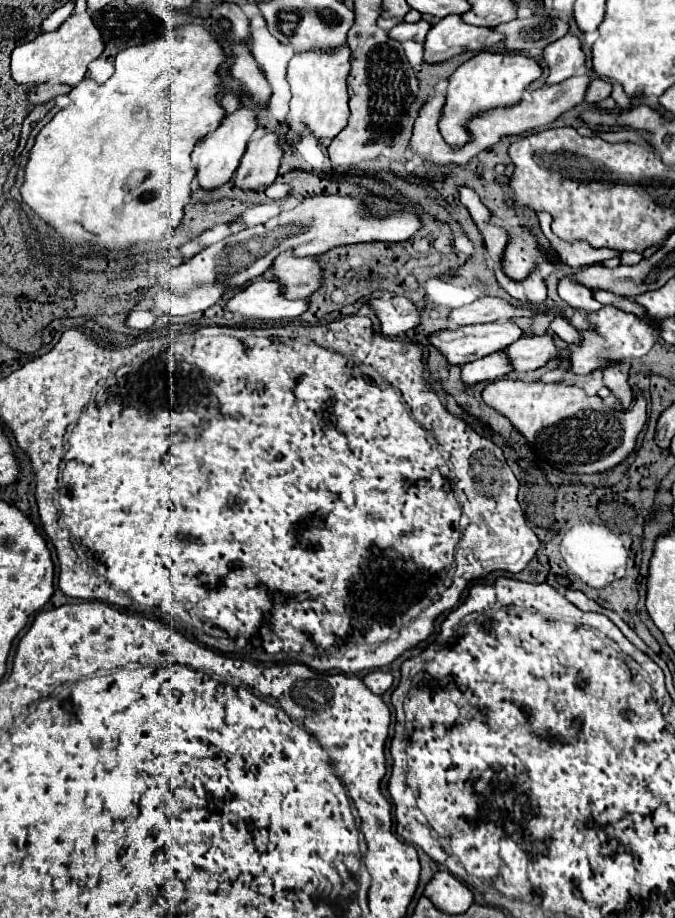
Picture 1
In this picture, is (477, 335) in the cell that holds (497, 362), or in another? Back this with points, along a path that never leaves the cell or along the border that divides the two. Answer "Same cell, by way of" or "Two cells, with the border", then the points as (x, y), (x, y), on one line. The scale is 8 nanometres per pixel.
Two cells, with the border (462, 366), (464, 364), (467, 364), (468, 362), (481, 359), (481, 357), (491, 355), (491, 353), (495, 353), (495, 351), (504, 350)

